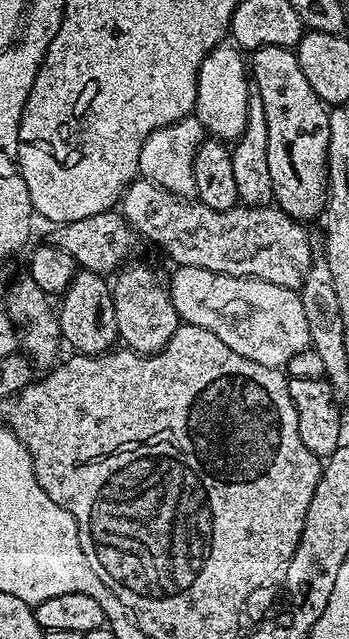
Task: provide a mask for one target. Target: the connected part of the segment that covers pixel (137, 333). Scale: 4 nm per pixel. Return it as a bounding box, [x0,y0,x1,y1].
[111,264,183,356]

